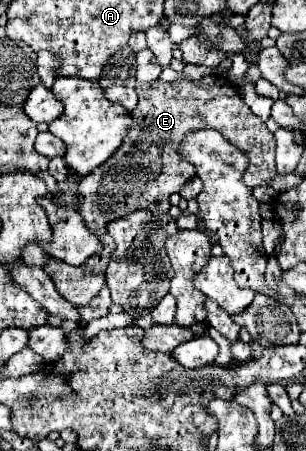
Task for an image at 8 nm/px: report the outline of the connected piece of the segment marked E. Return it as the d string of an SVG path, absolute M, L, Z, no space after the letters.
M206 76L196 82L176 80L163 82L160 79L151 84L136 84L138 106L132 112L132 128L126 134L124 146L102 166L96 168L90 176L78 180L80 186L80 216L86 222L86 228L104 236L106 226L138 208L150 208L158 214L168 212L170 194L178 192L184 182L194 176L194 168L188 166L178 156L178 140L194 128L214 128L230 144L248 152L248 169L243 182L248 188L260 186L276 178L274 172L274 136L266 124L252 114L244 104L234 86L224 84L226 78Z

